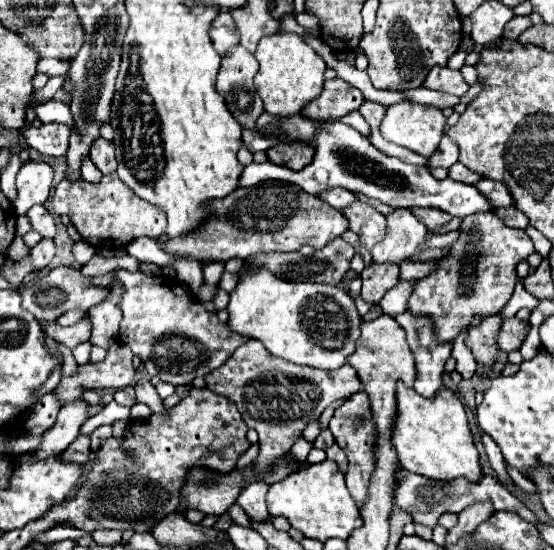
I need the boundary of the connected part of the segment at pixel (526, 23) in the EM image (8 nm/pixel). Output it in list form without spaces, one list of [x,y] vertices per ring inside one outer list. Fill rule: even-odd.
[[[513,16],[505,28],[503,28],[503,38],[509,38],[509,40],[517,40],[519,34],[523,30],[527,30],[531,26],[531,18],[529,16]]]

